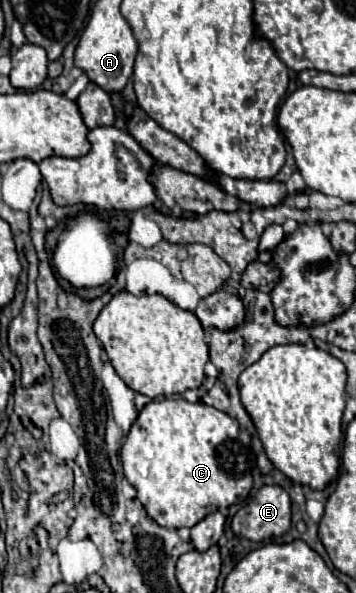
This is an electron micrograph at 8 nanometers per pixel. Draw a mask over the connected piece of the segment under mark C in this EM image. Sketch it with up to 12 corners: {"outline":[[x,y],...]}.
{"outline":[[184,398],[140,410],[120,460],[156,524],[252,490],[250,434]]}

